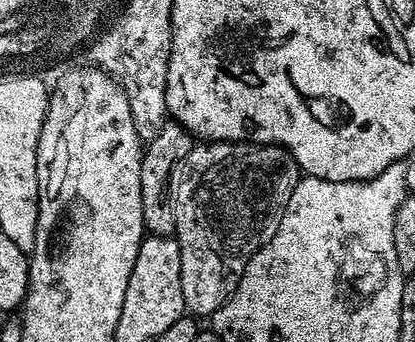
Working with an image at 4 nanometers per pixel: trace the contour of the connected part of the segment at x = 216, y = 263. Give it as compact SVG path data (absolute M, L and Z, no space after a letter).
M212 141L195 144L186 157L179 159L170 172L170 195L176 215L174 236L180 247L180 287L191 314L212 315L226 302L240 283L247 261L276 235L276 227L280 227L280 219L298 180L300 170L294 158L277 145Z

